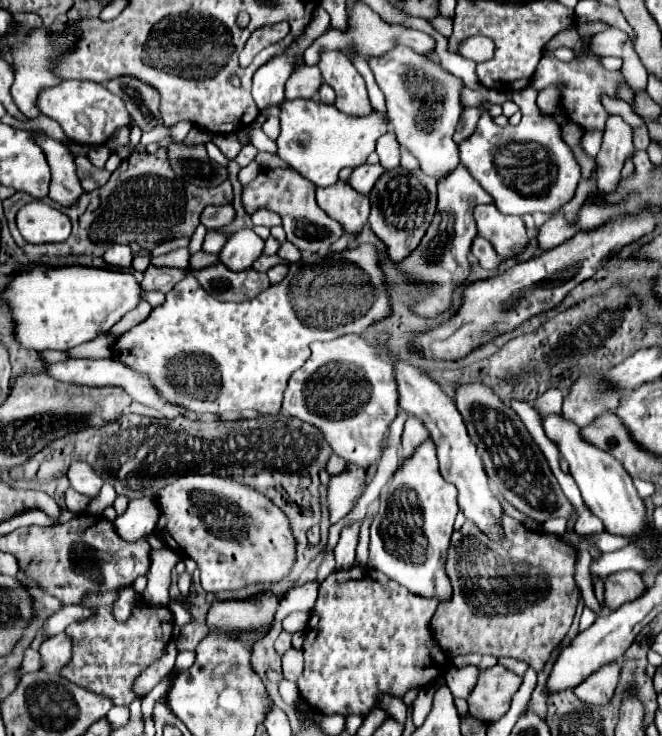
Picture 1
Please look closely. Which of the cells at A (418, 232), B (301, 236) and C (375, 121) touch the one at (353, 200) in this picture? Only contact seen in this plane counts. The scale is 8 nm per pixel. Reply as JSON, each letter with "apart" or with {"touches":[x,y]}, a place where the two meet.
{"A":{"touches":[369,209]},"B":{"touches":[327,213]},"C":{"touches":[327,185]}}

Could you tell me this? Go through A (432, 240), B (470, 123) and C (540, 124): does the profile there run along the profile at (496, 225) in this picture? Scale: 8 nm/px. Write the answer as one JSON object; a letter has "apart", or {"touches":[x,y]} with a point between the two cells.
{"A":{"touches":[474,216]},"B":"apart","C":{"touches":[507,214]}}

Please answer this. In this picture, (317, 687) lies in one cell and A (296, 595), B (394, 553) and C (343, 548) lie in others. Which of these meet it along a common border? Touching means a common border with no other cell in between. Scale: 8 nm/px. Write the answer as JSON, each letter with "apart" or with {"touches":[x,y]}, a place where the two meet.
{"A":{"touches":[316,598]},"B":{"touches":[402,584]},"C":{"touches":[345,569]}}

